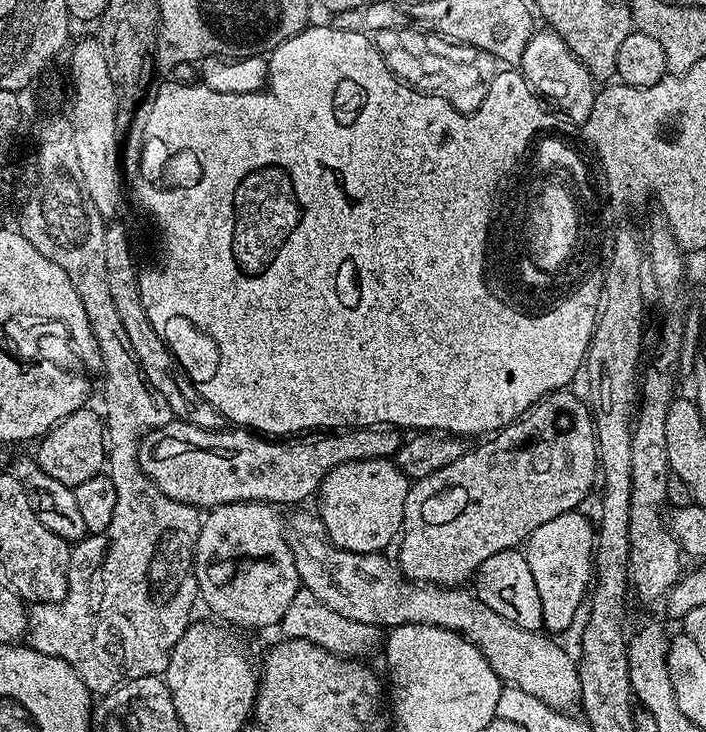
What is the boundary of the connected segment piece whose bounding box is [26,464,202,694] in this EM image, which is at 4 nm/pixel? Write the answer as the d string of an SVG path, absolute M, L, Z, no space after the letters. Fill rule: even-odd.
M120 464L114 471L117 509L148 508L148 532L140 536L140 548L128 544L124 548L124 572L132 580L140 580L148 572L148 584L156 591L156 596L144 592L136 584L120 580L116 572L104 565L104 539L100 534L92 534L73 543L68 553L68 589L64 596L51 602L36 602L27 609L26 640L31 647L44 654L60 656L84 679L89 689L96 694L107 694L128 680L143 676L160 676L168 668L172 647L188 629L188 611L192 603L197 603L196 569L194 567L194 541L200 537L202 523L201 509L191 504L175 504L166 494L153 486L151 480L139 470L128 473L128 468ZM132 484L136 484L137 496L132 496Z

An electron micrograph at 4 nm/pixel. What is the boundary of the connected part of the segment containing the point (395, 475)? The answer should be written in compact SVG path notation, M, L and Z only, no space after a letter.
M395 459L388 460L348 460L331 468L320 483L318 501L318 515L324 522L324 529L332 538L337 548L344 548L347 552L379 552L387 549L387 544L397 539L404 522L404 507L408 497L410 481L400 468Z

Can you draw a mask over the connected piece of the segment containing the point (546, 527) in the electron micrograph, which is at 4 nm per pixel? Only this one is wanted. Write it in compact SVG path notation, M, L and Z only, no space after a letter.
M573 510L558 514L558 518L550 518L550 522L542 522L532 531L526 541L526 555L530 572L534 574L534 580L538 582L538 590L544 606L544 628L549 633L564 632L572 624L580 603L585 603L589 595L588 583L594 580L594 526L587 518L581 515L582 512Z

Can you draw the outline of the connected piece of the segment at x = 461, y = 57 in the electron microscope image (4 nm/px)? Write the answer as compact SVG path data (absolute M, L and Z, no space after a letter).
M426 32L424 52L414 56L414 52L402 52L398 58L385 58L386 66L396 73L402 86L410 86L424 100L440 100L456 112L456 116L464 116L464 120L473 120L480 116L484 108L488 108L488 96L492 96L492 88L496 88L496 80L500 76L517 76L519 67L502 62L502 58L494 58L494 54L486 54L477 48L465 48L453 44L442 36L431 36Z

